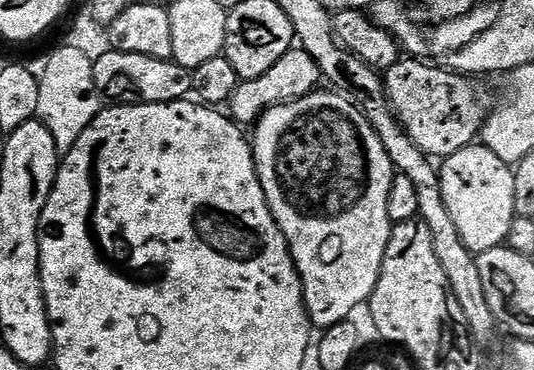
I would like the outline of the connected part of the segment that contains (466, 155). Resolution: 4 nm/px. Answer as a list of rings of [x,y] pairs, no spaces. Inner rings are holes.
[[[472,144],[442,159],[438,172],[445,208],[449,208],[449,216],[453,216],[453,224],[457,224],[465,248],[478,256],[481,252],[489,252],[489,248],[504,245],[516,218],[513,204],[515,172],[509,163],[487,146]]]

